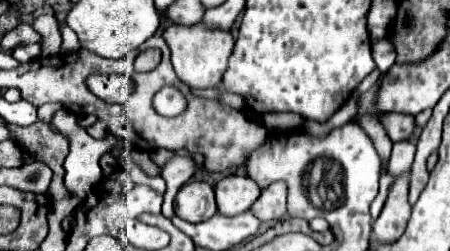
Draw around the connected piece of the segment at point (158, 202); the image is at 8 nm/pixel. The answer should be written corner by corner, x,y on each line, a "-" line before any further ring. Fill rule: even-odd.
134,186
132,192
126,194
126,210
132,216
140,216
144,212
148,214
160,214
162,208
162,196
158,192
154,192
148,186

